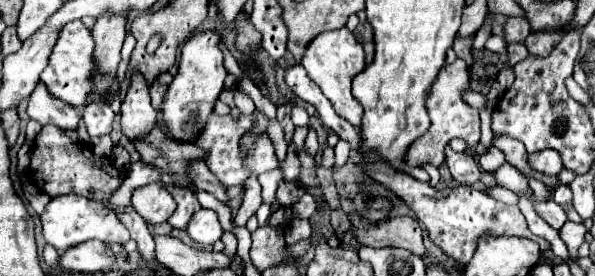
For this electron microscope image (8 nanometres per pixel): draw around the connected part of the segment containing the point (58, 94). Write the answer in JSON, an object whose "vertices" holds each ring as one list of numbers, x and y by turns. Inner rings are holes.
{"vertices":[[80,20,70,22,60,32,60,38,58,38,58,42,56,42,56,46,50,54,50,62,44,68,44,72,40,74,40,82,44,82,44,86,48,88,48,92,54,98,58,98,58,100,62,100,70,106,86,106,94,98,108,102,110,98,116,96,118,78,114,78,110,82,110,86,106,88,106,98,102,98,100,90,94,84,94,78,96,78,96,64,94,64,94,38,92,38,92,32]]}

